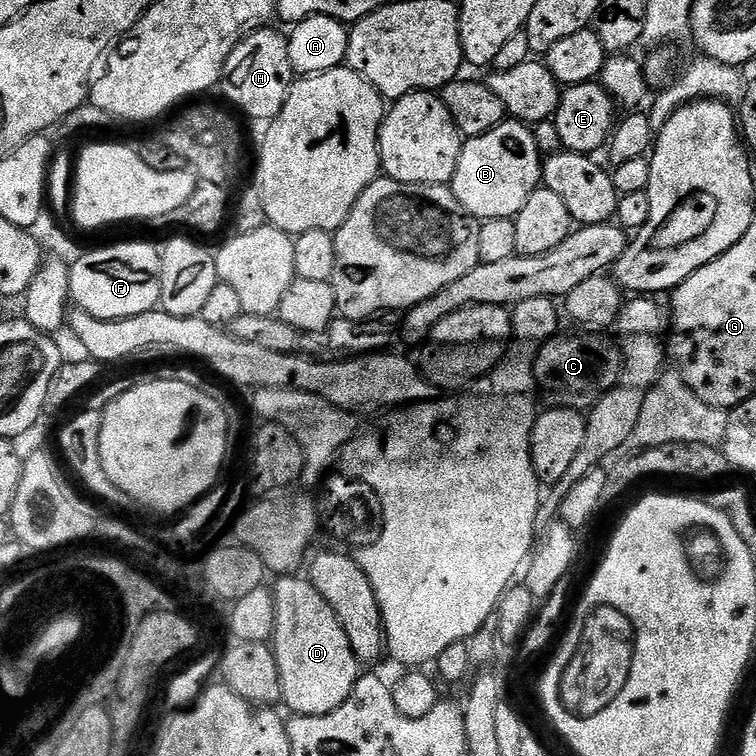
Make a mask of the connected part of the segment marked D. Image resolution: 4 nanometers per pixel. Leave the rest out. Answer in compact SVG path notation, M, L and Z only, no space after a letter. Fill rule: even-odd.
M293 574L279 577L275 582L277 584L274 584L272 588L272 597L274 598L276 621L270 647L278 662L283 707L288 707L289 713L298 716L325 716L338 710L338 706L342 706L342 702L350 698L356 681L362 675L362 665L350 646L350 638L346 638L346 630L342 630L342 622L338 622L334 610L326 606L322 594L314 590L309 580Z

